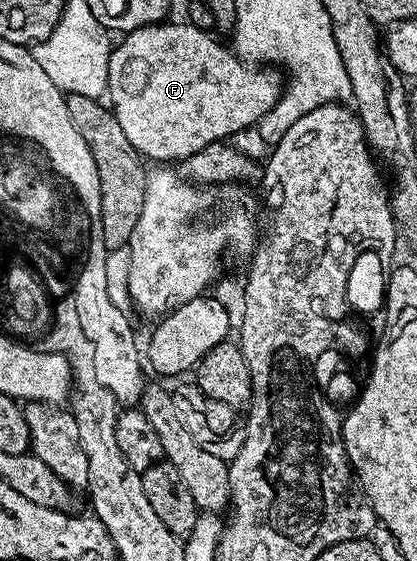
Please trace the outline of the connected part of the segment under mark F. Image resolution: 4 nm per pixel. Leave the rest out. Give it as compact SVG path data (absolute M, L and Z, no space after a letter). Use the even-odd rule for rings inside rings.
M160 22L157 24L146 24L137 30L126 33L122 37L123 40L114 45L111 50L111 57L109 58L108 70L108 86L106 95L111 98L109 107L114 112L117 122L121 126L125 138L129 138L129 142L133 142L133 146L138 150L140 156L146 158L151 162L175 162L171 160L179 160L179 162L186 162L191 155L197 154L198 151L205 150L205 146L210 143L217 143L219 141L226 141L228 138L234 138L239 131L244 131L247 128L254 128L260 122L266 112L273 113L276 111L280 96L285 91L284 77L279 77L274 67L271 66L252 66L250 63L244 62L235 55L230 47L227 48L223 44L218 44L214 40L211 32L203 32L197 29L188 22L182 24L171 24L172 22Z

